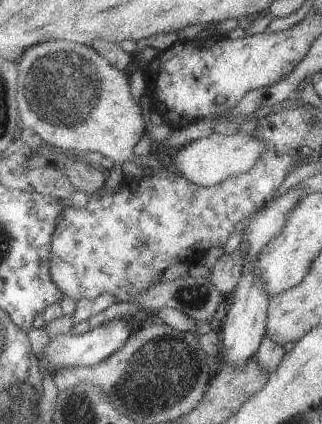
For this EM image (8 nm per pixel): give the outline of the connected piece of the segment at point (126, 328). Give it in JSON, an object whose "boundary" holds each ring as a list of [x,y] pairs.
{"boundary":[[[116,318],[82,335],[72,335],[68,332],[65,335],[52,338],[47,347],[42,350],[50,374],[53,374],[53,372],[60,367],[87,367],[106,360],[126,344],[127,338],[133,333],[136,327],[136,324],[126,321],[125,318]]]}

